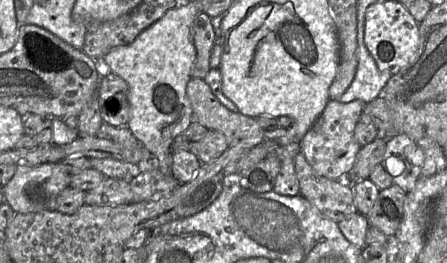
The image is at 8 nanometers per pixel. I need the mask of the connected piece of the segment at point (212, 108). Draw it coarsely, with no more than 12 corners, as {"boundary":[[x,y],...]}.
{"boundary":[[203,79],[186,93],[193,120],[230,146],[263,142],[256,118],[227,109]]}

